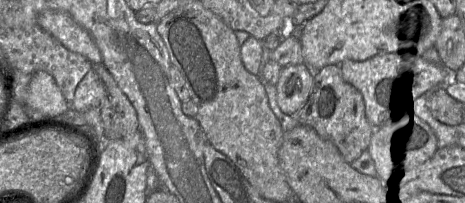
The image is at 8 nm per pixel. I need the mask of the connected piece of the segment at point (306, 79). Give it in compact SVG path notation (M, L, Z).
M305 64L282 68L276 88L277 102L284 113L294 114L306 104L313 89L314 70Z

